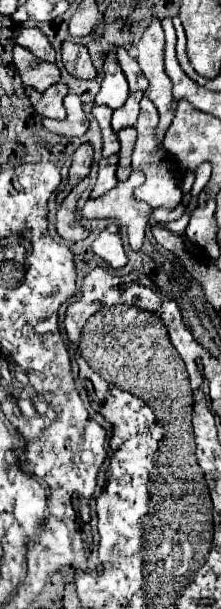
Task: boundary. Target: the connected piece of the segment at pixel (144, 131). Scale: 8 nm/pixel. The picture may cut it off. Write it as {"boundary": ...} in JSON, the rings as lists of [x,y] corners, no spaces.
{"boundary":[[[144,96],[140,102],[140,116],[138,116],[138,124],[136,124],[138,140],[136,140],[136,146],[132,152],[132,168],[142,170],[146,174],[146,182],[134,190],[134,198],[146,202],[152,208],[174,208],[182,200],[182,190],[176,184],[178,174],[174,174],[174,170],[166,162],[166,154],[156,146],[156,140],[154,140],[156,124],[158,124],[158,110],[152,106],[150,98]]]}

